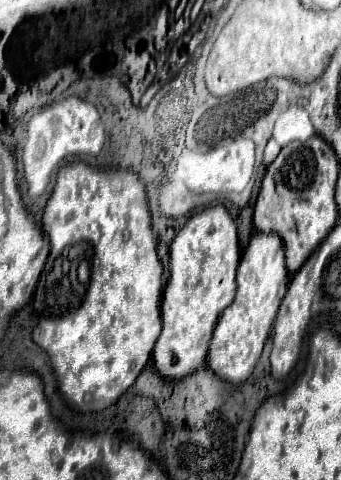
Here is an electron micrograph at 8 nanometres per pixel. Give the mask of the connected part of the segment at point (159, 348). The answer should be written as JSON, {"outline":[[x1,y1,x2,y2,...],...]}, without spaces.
{"outline":[[222,204,210,206,198,214,194,214,184,228,176,234,172,246,170,246,170,276,166,280,164,296,162,296,162,334,154,346,154,368,162,378,168,378,172,382,194,374,198,368,206,362,208,344,214,332,214,326,222,314,222,310,234,300,236,294,236,268,240,262,240,246,238,246,238,234,236,224,226,212]]}

